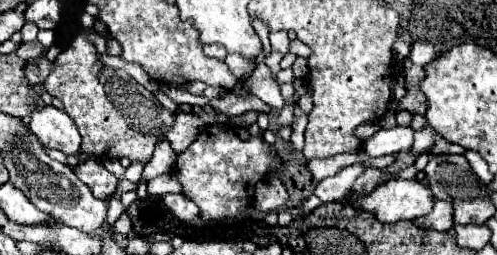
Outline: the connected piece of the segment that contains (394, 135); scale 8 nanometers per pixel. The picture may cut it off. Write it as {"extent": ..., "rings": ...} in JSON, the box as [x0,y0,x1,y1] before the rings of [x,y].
{"extent":[364,126,414,156],"rings":[[[394,126],[388,130],[384,128],[378,130],[372,138],[364,142],[364,146],[368,156],[384,156],[412,148],[412,140],[414,140],[414,130],[410,126]]]}

